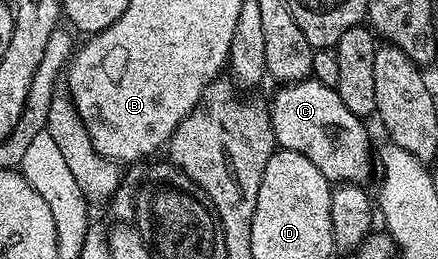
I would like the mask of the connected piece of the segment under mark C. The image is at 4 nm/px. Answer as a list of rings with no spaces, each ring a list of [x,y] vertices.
[[[312,78],[277,89],[269,109],[278,147],[309,158],[327,180],[337,176],[337,184],[345,183],[345,176],[353,176],[353,148],[357,148],[357,123],[362,117],[347,109],[336,89]]]

